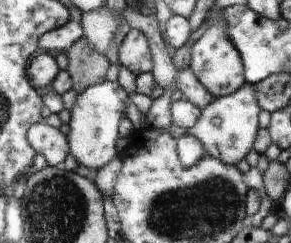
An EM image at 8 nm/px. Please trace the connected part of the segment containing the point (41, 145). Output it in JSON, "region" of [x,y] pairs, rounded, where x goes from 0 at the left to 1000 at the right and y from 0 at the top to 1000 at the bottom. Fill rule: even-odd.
{"region":[[[158,498],[103,527],[100,572],[131,630],[158,638],[172,683],[210,679],[237,634],[230,560]]]}

